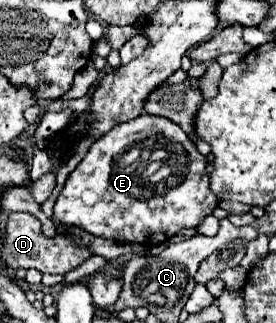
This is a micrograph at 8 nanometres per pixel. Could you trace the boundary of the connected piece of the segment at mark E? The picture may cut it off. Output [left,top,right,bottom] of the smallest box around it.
[53,114,217,246]

